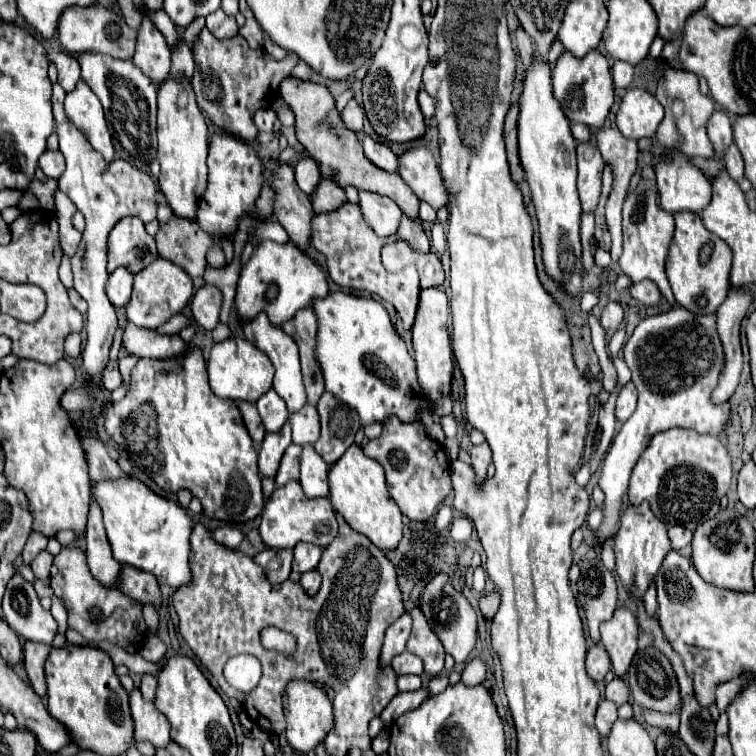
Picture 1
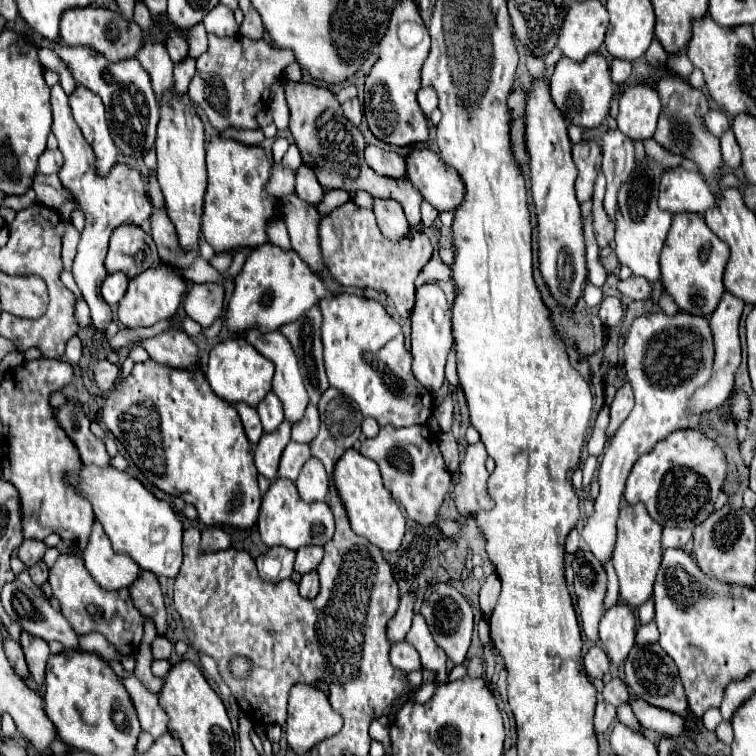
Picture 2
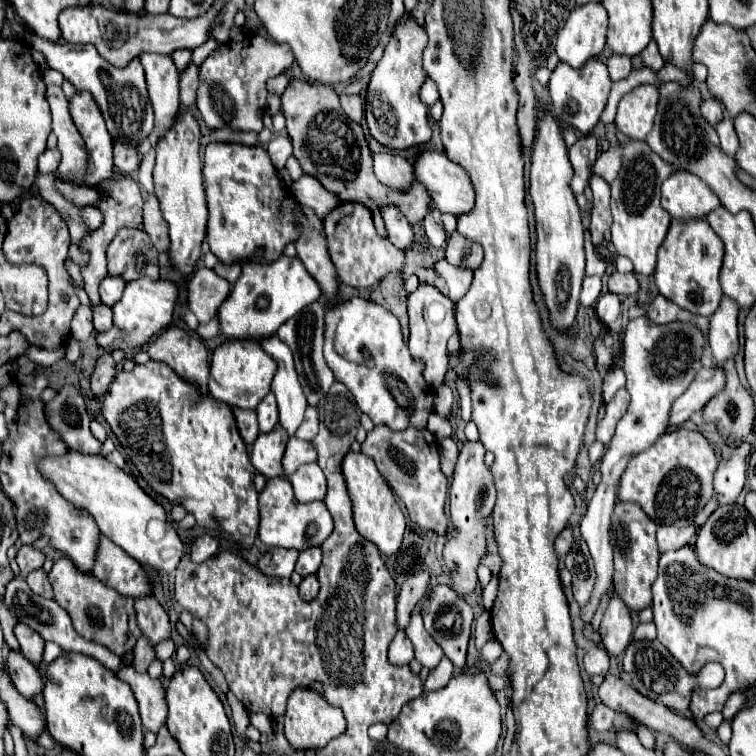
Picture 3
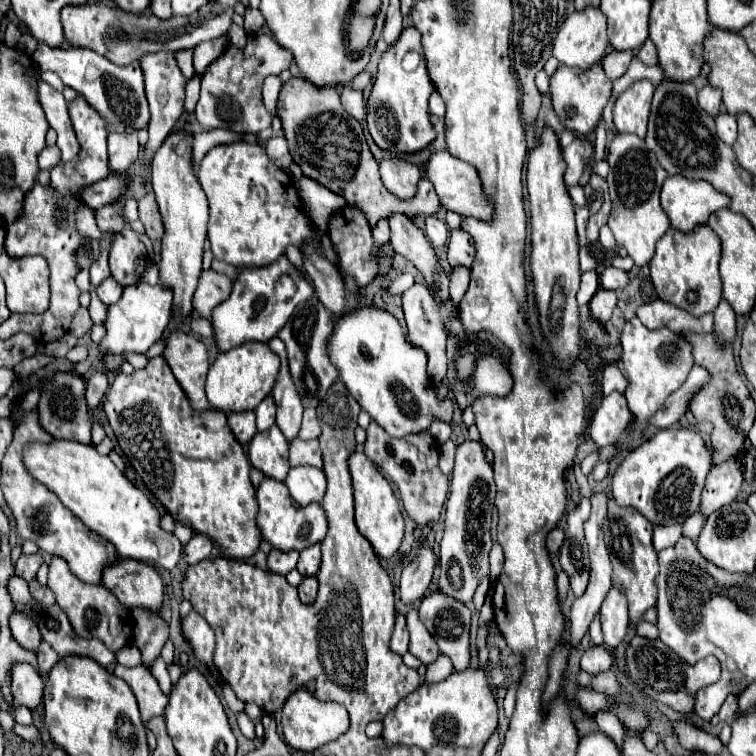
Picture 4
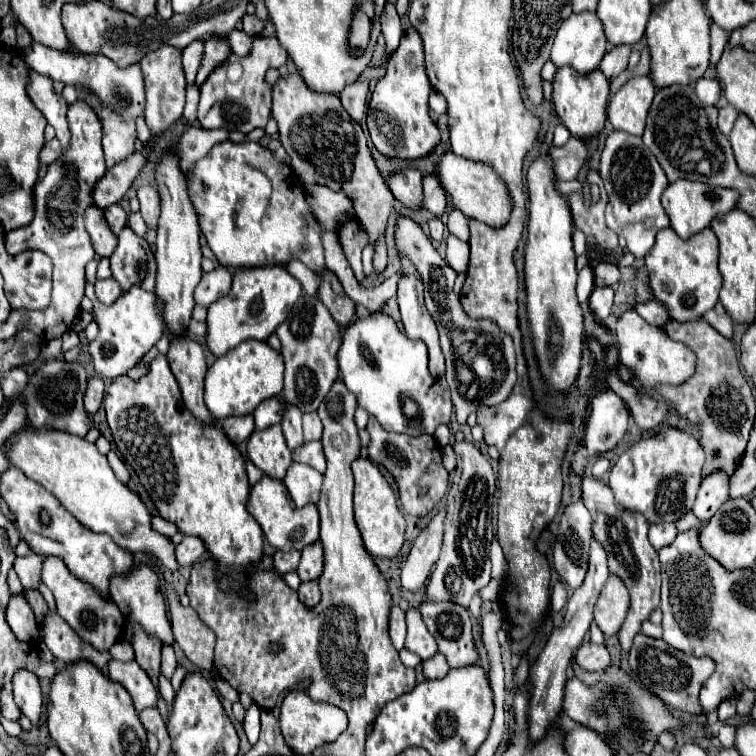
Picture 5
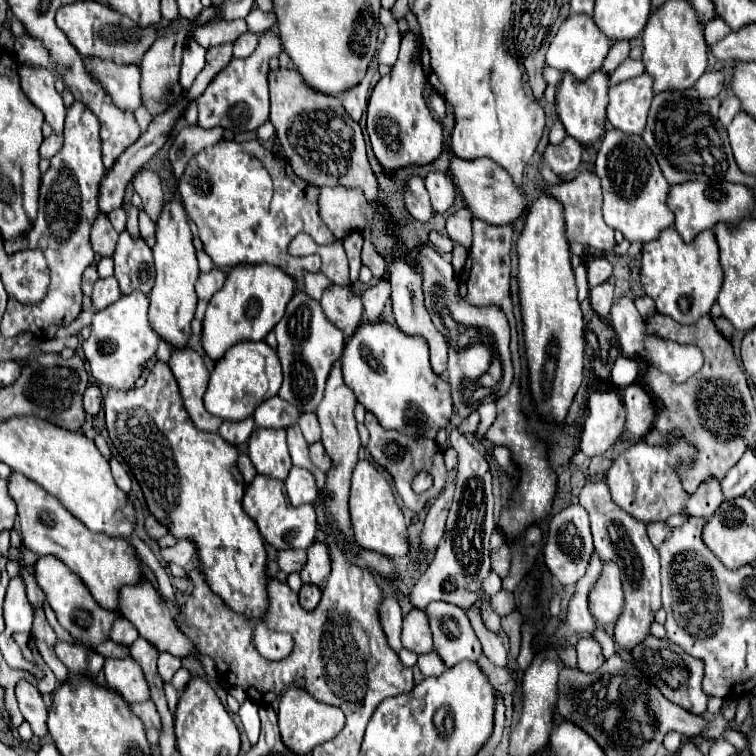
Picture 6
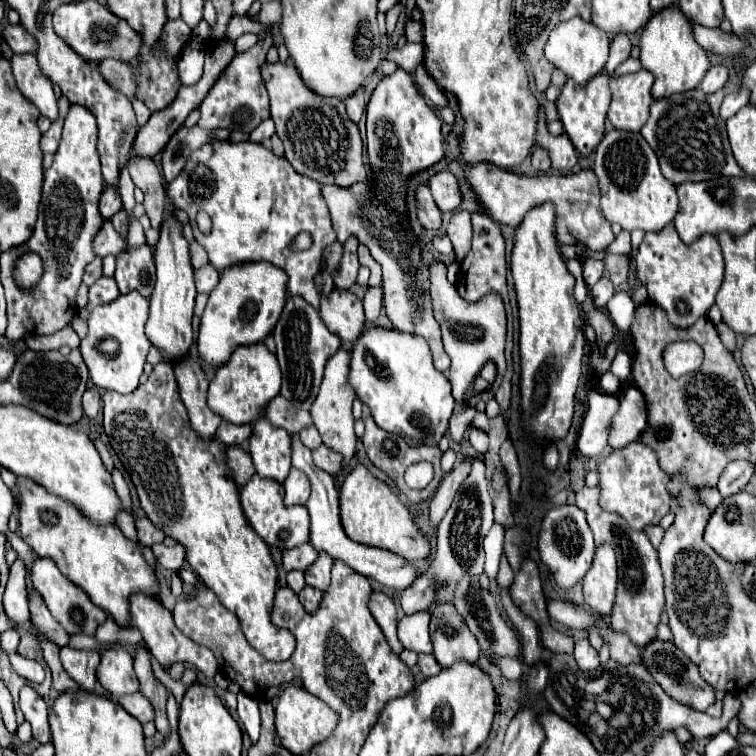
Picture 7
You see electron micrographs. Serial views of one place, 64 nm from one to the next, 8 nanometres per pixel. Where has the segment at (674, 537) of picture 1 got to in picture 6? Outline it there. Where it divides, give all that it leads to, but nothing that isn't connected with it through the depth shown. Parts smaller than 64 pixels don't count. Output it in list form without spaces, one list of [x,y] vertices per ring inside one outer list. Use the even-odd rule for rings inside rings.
[[[654,522],[654,524],[646,524],[646,530],[650,536],[650,542],[654,544],[654,548],[658,548],[668,538],[670,526],[666,526],[664,522]]]

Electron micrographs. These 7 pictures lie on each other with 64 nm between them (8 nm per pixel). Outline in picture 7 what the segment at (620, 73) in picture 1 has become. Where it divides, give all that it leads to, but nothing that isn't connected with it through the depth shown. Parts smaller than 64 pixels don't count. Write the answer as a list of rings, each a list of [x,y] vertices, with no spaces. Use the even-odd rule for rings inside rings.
[[[616,34],[610,44],[610,58],[606,72],[614,72],[618,64],[622,64],[630,56],[630,40],[626,34]]]

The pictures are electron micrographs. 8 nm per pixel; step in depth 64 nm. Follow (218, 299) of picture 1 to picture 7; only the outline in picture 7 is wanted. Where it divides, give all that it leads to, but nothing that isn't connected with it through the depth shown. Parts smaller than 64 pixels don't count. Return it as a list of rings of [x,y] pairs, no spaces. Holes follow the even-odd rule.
[[[210,264],[194,270],[194,284],[196,284],[198,292],[210,294],[212,288],[216,288],[218,280],[220,280],[220,272],[216,272],[216,268],[212,268]]]

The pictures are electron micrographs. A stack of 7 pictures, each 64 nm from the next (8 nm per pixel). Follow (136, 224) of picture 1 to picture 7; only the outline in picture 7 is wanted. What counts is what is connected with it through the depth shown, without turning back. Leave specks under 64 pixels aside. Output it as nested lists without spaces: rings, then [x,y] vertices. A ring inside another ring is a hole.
[[[138,246],[122,252],[118,256],[118,266],[114,272],[120,294],[138,290],[144,298],[150,298],[156,282],[156,268],[150,246]]]

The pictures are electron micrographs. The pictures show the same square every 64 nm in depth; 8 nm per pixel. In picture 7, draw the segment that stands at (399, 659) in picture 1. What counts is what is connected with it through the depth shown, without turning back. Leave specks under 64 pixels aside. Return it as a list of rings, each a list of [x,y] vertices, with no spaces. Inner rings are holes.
[[[372,590],[368,606],[370,606],[370,612],[372,612],[374,620],[382,628],[382,632],[384,632],[390,648],[396,654],[400,654],[404,650],[404,646],[402,646],[402,642],[396,636],[396,604],[384,592]]]

